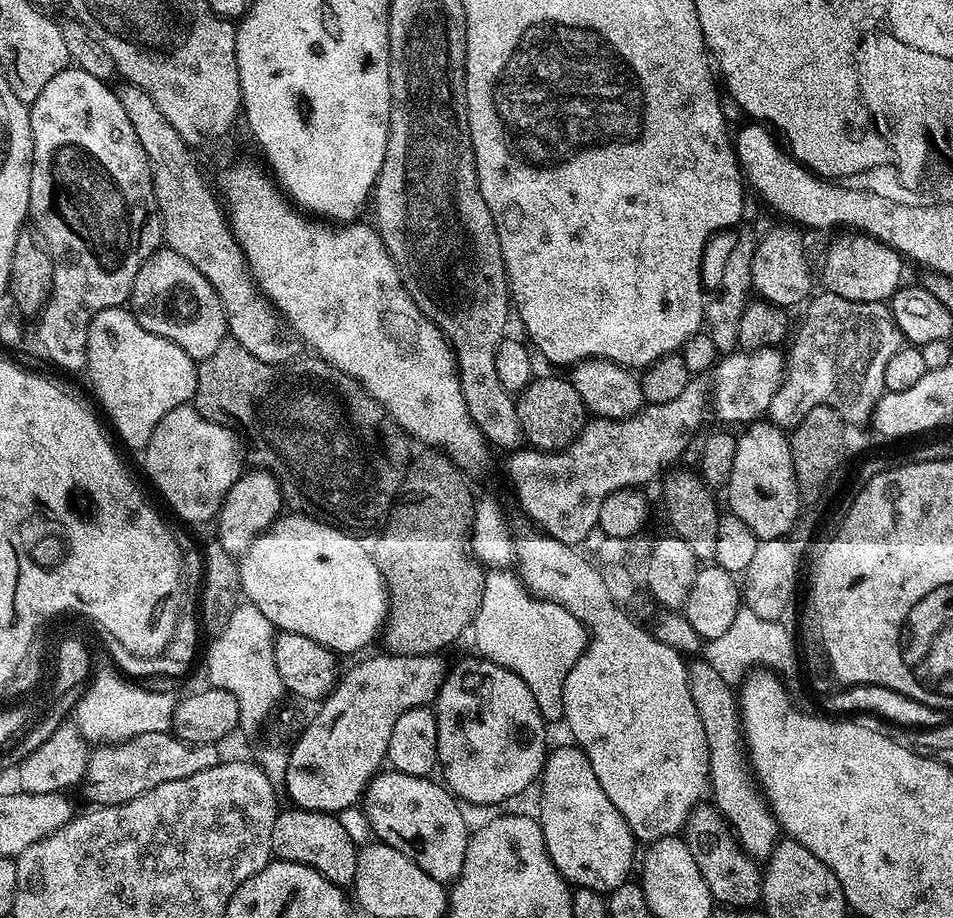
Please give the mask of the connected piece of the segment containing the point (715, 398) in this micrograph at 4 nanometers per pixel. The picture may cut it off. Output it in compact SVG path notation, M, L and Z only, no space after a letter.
M779 347L775 348L753 348L751 350L735 350L725 355L717 363L714 369L716 381L712 384L712 404L716 412L728 424L740 424L747 426L763 417L768 411L774 394L778 394L780 384L784 380L786 371L786 356Z

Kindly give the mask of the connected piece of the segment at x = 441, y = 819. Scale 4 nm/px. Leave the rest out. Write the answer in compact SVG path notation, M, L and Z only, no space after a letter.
M381 770L364 789L362 807L379 843L394 846L394 850L406 854L430 878L452 882L464 865L470 827L464 821L461 801L443 783L435 784L432 780L428 776Z

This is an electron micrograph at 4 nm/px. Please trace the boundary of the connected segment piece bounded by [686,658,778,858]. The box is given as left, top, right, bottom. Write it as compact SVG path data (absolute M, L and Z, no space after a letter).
M692 658L686 665L690 698L694 698L698 718L702 718L702 730L706 730L711 799L736 833L736 839L743 845L744 851L753 858L767 857L778 843L778 825L767 801L758 791L746 763L746 752L742 747L738 698L733 685L728 684L726 678L721 678L718 670L714 670L706 659Z

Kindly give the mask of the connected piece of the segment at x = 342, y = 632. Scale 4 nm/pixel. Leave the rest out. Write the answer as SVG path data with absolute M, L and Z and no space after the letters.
M303 514L281 515L266 531L256 536L254 542L248 547L247 552L239 557L241 590L246 597L247 603L258 606L258 610L262 610L262 614L266 614L266 618L270 618L272 625L280 632L302 634L306 638L318 642L323 648L329 648L330 651L334 653L343 654L343 652L356 652L359 648L366 647L375 636L377 639L378 633L383 627L387 615L388 599L383 576L378 570L373 553L369 551L369 549L367 552L367 550L364 549L363 542L360 540L363 539L357 538L351 531L337 528L335 524L318 520L314 516L306 516Z

